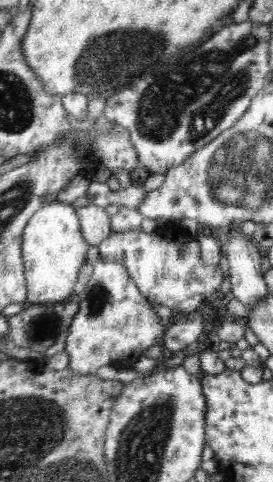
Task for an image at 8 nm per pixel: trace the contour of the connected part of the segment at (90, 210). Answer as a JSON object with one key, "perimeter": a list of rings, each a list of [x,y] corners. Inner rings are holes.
{"perimeter":[[[86,194],[75,199],[71,205],[75,208],[85,241],[90,246],[98,246],[112,232],[107,210],[93,205]]]}

